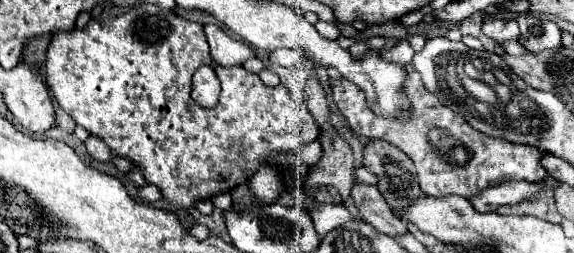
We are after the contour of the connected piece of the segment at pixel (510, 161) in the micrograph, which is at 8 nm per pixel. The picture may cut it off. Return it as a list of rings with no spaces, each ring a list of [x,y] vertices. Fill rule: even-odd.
[[[408,66],[406,86],[404,94],[410,100],[410,120],[400,122],[398,118],[390,116],[376,116],[368,102],[364,92],[346,78],[328,78],[332,98],[342,112],[342,116],[348,120],[348,126],[354,134],[364,136],[368,140],[384,140],[400,148],[414,164],[418,172],[418,182],[424,194],[428,196],[464,196],[470,198],[478,194],[480,190],[494,186],[498,182],[506,180],[524,180],[524,182],[538,182],[538,178],[544,178],[544,168],[540,166],[540,158],[546,154],[542,150],[534,150],[534,146],[522,146],[508,142],[504,138],[486,136],[478,130],[474,130],[460,114],[452,112],[440,100],[430,94],[420,74]],[[452,144],[460,144],[466,158],[464,162],[450,162],[446,152],[452,152]]]

